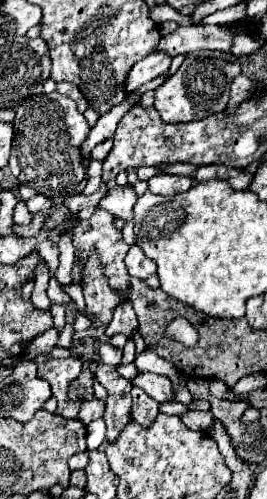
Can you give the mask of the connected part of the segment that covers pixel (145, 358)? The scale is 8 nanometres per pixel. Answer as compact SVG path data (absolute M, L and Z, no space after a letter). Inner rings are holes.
M145 347L145 349L135 357L135 367L137 367L139 371L149 371L149 373L157 373L157 375L169 377L171 383L173 383L173 391L177 389L179 371L177 371L171 363L165 363L165 359L161 359L157 353L153 353L153 349Z

